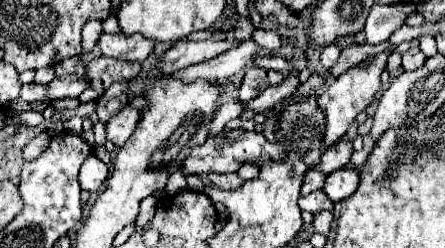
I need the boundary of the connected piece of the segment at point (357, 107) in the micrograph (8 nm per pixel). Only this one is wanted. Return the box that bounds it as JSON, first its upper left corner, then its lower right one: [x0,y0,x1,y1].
[318,51,390,145]

